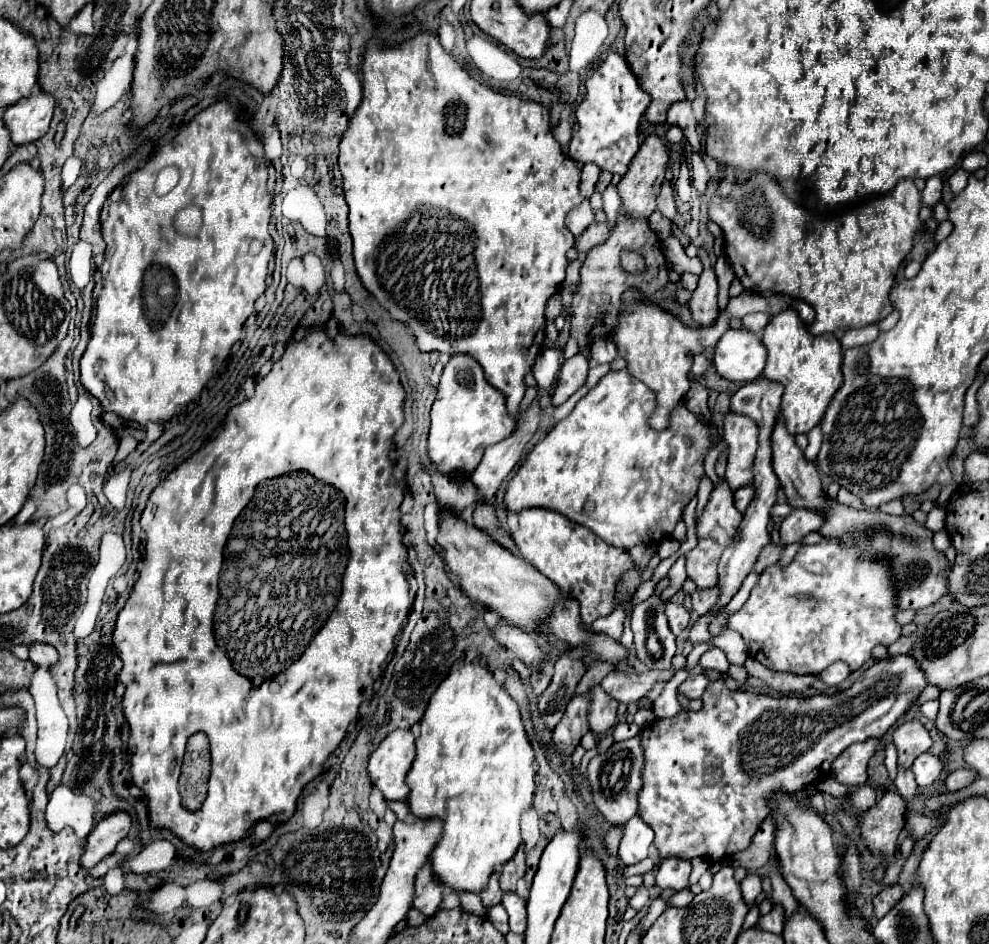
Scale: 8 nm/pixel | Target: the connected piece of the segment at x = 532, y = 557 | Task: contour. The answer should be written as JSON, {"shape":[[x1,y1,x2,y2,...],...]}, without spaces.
{"shape":[[527,509,519,513,519,529,511,533,523,559,535,565,547,579,551,579,563,595,575,599,581,607,581,619,585,629,599,617,613,613,615,591,621,575,635,567,627,549,615,549,603,543,587,527,571,523,561,515,543,509]]}

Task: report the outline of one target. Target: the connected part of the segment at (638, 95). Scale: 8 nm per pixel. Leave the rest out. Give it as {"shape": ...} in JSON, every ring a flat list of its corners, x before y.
{"shape":[[609,51,599,67,585,79,585,99,575,109,577,129,569,143,569,155,579,163,595,163,599,169,625,175,631,159,639,151,639,119,643,117,649,95,639,87,625,57]]}

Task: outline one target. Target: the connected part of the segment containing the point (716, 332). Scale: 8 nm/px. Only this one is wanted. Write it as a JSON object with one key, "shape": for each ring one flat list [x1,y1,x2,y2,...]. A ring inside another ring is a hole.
{"shape":[[627,291,627,303,631,303,631,311,627,311,627,315,623,315,623,319,619,319,619,327,615,331,615,343,617,343,619,355,627,361,629,375,643,381,655,393,657,407,649,419,649,425,657,431,663,431,669,427,669,417,671,417,673,409,683,401,685,393,691,387,687,375,689,375,693,357,703,353,709,347,715,347,717,339,729,327,729,317,741,319,743,315,753,313,753,311,763,311,773,317,779,311,783,311,789,305,789,301,791,301,791,297,785,297,785,295,771,295,769,299,765,299,761,295,741,293,739,297,733,297,729,301,727,309,719,313,719,319,711,327,689,329,675,315,659,309,657,305,643,303,643,301,635,299,635,291]]}

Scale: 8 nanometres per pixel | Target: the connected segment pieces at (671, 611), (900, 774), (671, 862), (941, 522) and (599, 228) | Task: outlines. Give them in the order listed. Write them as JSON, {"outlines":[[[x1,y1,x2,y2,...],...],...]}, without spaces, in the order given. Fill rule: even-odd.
{"outlines":[[[667,603,665,605,665,615,669,621,669,629,673,635,679,635,683,629,689,625,689,611,681,603]],[[897,767,895,785,897,785,899,795,901,795,901,797,905,797,907,801,911,801,911,799,915,799,915,797,917,797,917,783,915,783,915,777,913,777,913,771,911,771,911,769]],[[663,859,657,871,657,885,661,889,673,889,673,891,683,891,689,887,689,873,691,873,691,863,683,859]],[[934,507,927,516,924,525,932,532,940,531,945,526,946,511,939,507]],[[593,223,579,239,575,239,575,249,581,255,587,255,595,245,601,245,607,239,607,235,609,235,609,227,605,223]]]}

